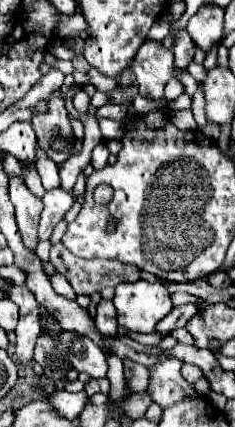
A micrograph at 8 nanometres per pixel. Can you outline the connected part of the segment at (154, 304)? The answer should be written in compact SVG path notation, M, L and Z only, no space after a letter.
M160 280L120 282L114 294L118 324L132 332L152 332L152 328L172 310L170 294Z

